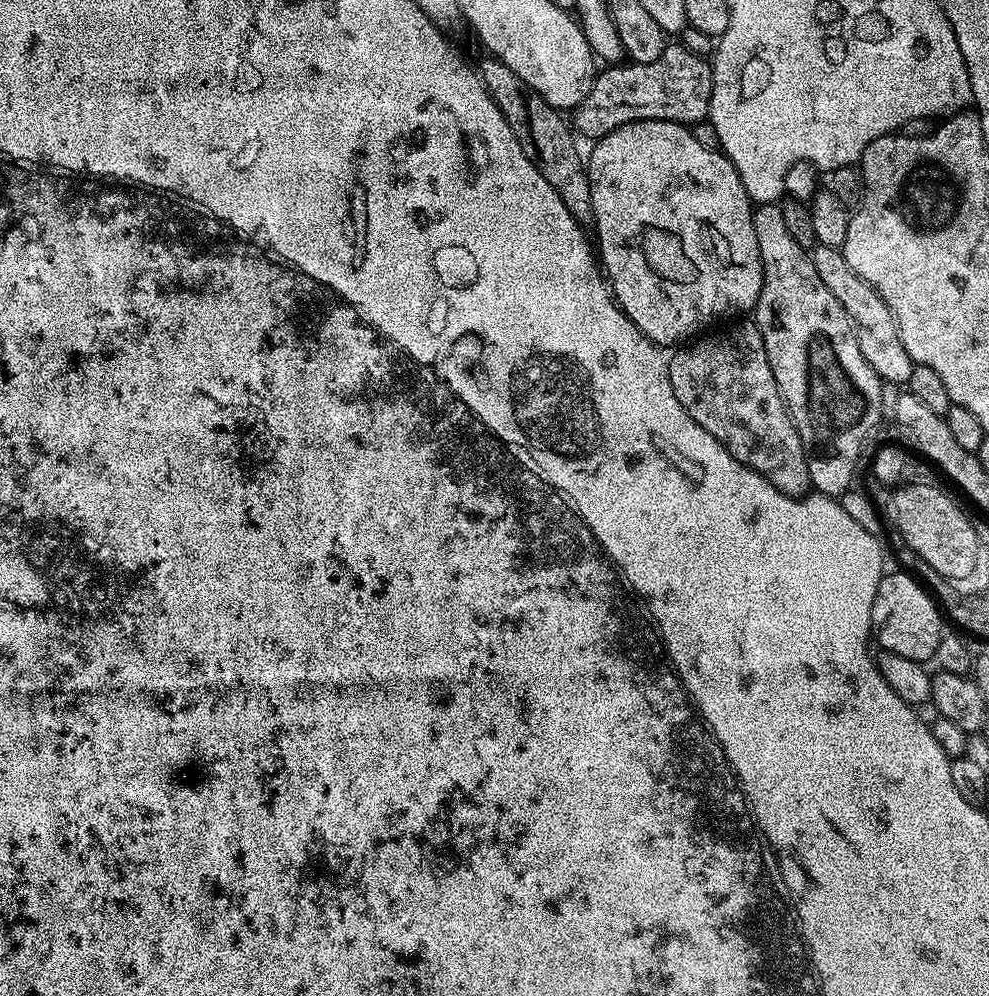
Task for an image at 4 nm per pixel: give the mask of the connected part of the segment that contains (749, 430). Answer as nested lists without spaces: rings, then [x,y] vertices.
[[[748,318],[729,324],[732,325],[721,332],[701,335],[696,338],[701,340],[693,339],[673,351],[677,352],[668,360],[668,373],[670,386],[674,386],[674,398],[678,398],[682,410],[686,410],[686,414],[694,418],[694,422],[711,434],[735,460],[753,468],[782,494],[803,497],[810,488],[806,445],[790,418],[778,390],[778,382],[774,382],[774,370],[770,370],[770,362],[766,358],[766,342],[762,342],[760,327]]]

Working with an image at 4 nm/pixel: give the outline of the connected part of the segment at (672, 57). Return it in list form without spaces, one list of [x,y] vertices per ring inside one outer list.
[[[683,46],[665,47],[664,52],[654,62],[645,64],[621,63],[619,66],[608,66],[597,75],[590,86],[590,94],[582,98],[577,108],[571,109],[570,124],[577,137],[585,136],[588,142],[601,140],[606,134],[613,132],[618,126],[629,124],[635,120],[665,120],[691,126],[703,124],[708,120],[710,110],[710,94],[712,93],[712,65]]]

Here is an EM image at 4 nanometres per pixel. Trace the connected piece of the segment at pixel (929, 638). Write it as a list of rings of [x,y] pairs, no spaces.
[[[904,570],[899,571],[880,577],[880,585],[874,594],[872,606],[872,636],[885,652],[893,652],[902,658],[921,662],[931,661],[938,650],[942,635],[941,609],[930,595],[929,589],[915,575]]]

